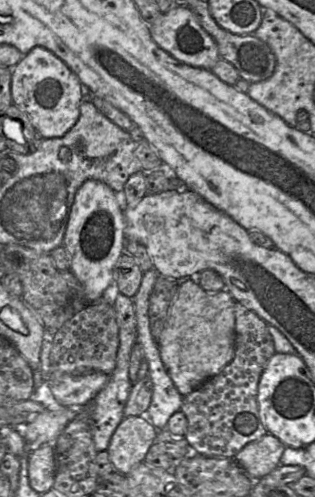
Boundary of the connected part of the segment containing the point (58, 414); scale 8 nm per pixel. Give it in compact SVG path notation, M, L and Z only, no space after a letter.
M62 405L62 409L44 410L20 423L17 430L28 446L37 448L45 443L55 443L67 424L76 416L76 410L70 410Z

